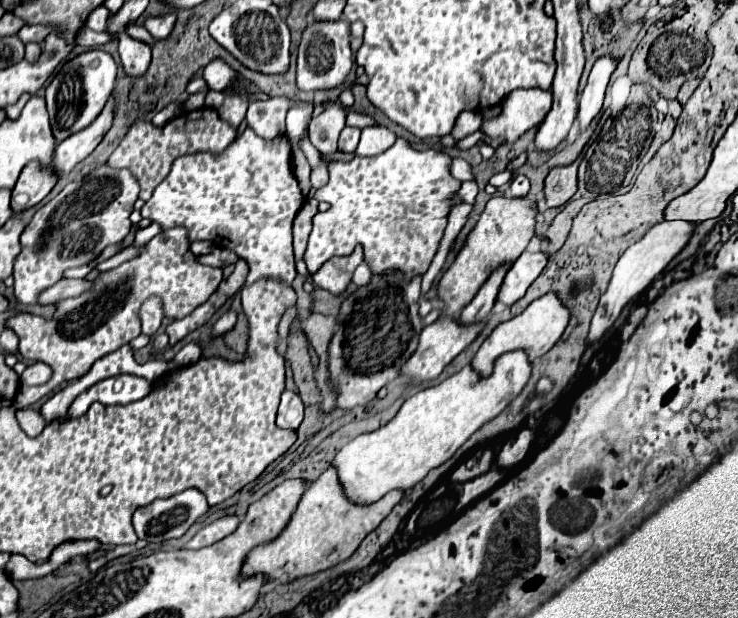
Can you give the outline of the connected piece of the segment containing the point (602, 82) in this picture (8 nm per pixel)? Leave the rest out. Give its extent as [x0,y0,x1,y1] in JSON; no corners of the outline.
[577,55,617,131]

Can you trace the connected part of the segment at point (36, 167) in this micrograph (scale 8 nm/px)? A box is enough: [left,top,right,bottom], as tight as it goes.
[11,161,57,213]

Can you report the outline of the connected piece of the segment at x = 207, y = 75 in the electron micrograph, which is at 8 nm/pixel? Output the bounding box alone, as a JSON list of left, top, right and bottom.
[203,61,239,91]

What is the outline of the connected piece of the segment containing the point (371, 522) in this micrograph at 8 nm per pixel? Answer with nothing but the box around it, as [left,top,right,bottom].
[239,469,403,583]

